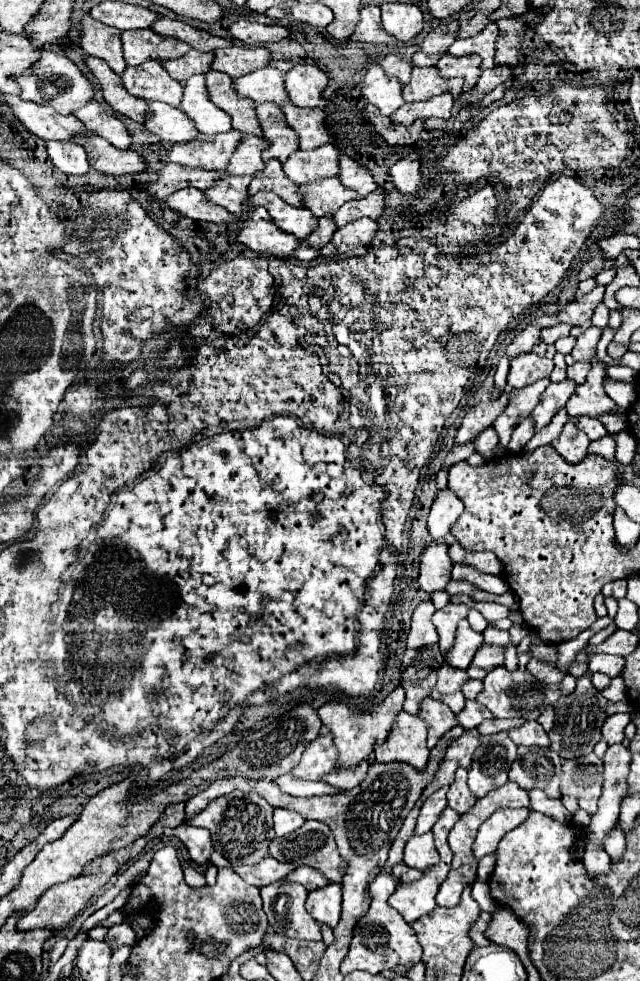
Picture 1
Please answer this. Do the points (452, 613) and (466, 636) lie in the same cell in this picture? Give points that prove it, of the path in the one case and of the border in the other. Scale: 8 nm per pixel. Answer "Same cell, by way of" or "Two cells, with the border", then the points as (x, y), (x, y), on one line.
Two cells, with the border (444, 655), (447, 652), (449, 652), (449, 650), (452, 648), (453, 642), (455, 641), (458, 623), (462, 619), (466, 619)

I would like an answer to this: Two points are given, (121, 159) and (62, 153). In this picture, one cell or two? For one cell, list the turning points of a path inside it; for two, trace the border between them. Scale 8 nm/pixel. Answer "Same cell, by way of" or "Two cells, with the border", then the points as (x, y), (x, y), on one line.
Two cells, with the border (74, 140), (77, 144), (80, 144), (81, 146), (83, 146), (83, 148), (85, 148), (85, 152), (90, 167)

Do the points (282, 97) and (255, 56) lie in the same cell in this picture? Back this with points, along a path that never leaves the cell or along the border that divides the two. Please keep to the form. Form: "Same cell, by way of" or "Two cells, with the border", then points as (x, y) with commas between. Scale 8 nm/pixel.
Two cells, with the border (233, 79), (242, 78), (243, 76), (250, 74), (251, 72), (259, 71), (261, 68), (266, 68), (272, 62), (272, 59)

